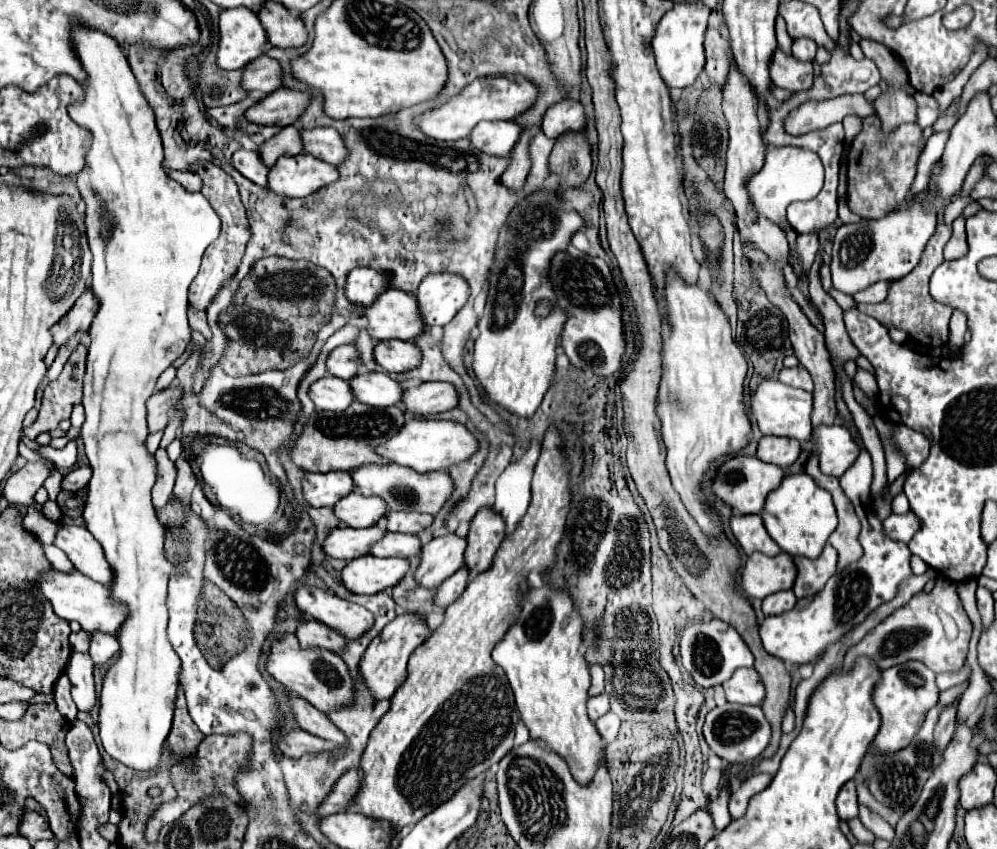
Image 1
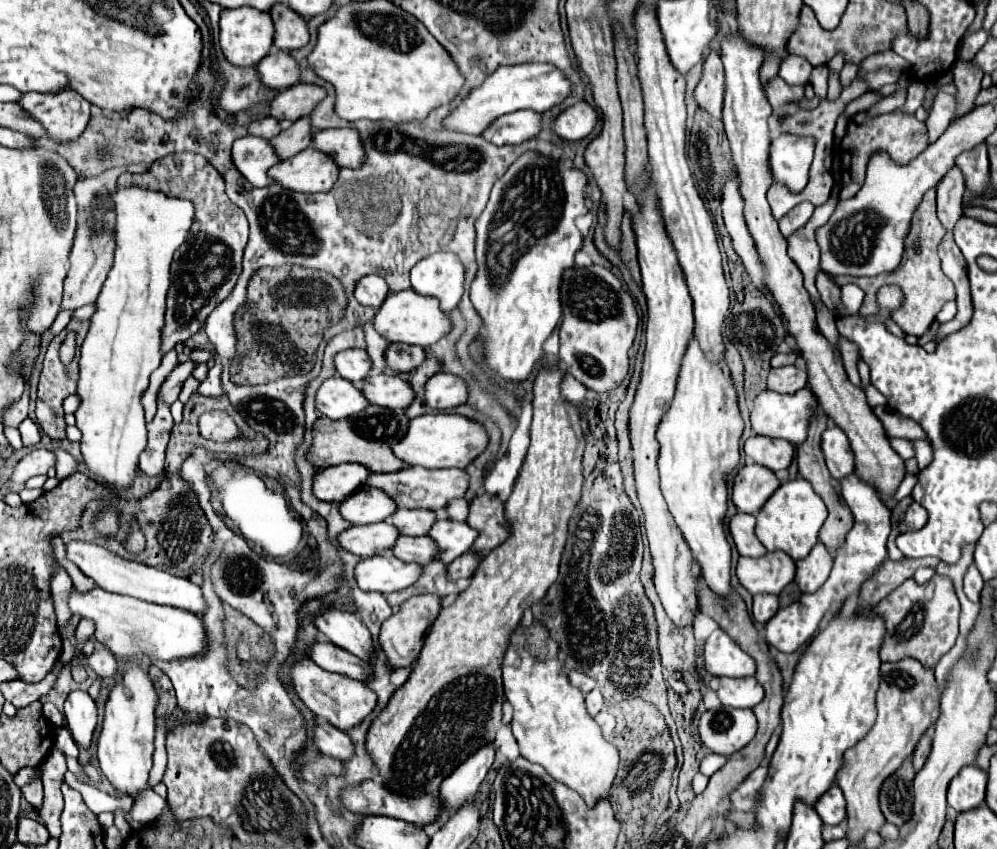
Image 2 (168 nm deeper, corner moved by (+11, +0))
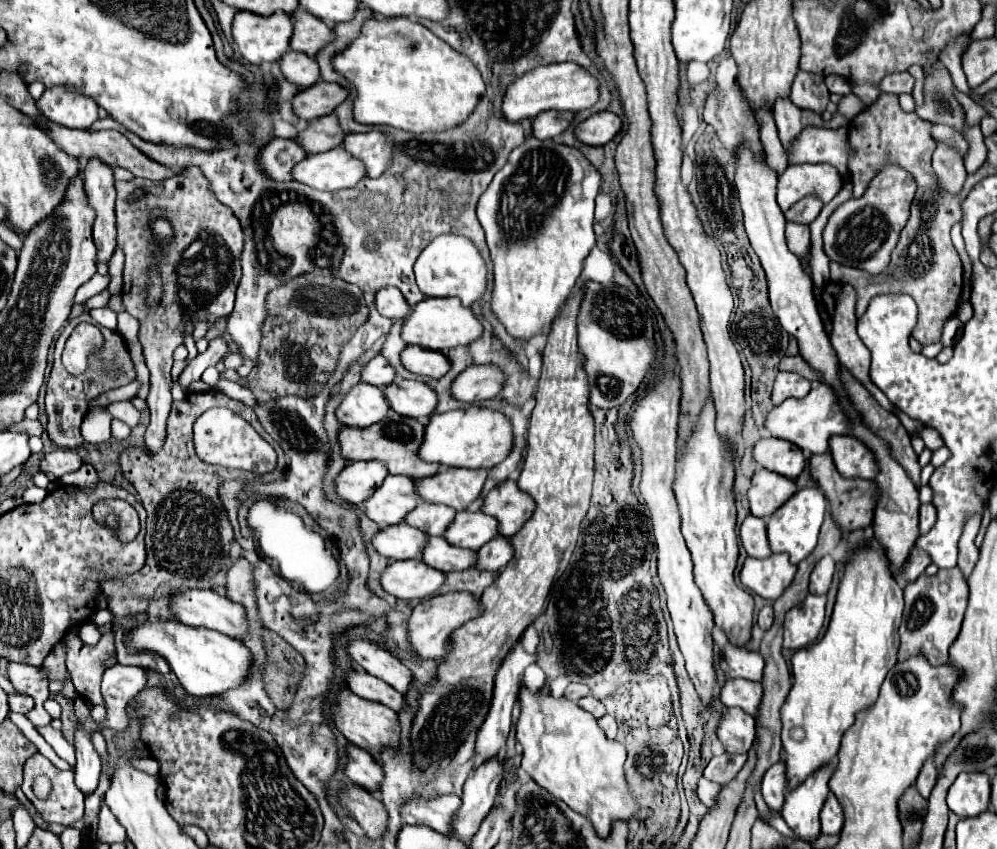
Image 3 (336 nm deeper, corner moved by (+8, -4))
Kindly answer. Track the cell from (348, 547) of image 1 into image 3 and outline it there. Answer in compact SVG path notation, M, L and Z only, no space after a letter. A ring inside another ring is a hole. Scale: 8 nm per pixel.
M401 523L381 529L375 535L373 545L381 555L391 559L419 559L427 541L429 535L425 535L425 531Z

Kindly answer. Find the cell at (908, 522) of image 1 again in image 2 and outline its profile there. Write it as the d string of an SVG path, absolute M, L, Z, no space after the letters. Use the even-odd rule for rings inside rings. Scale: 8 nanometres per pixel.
M912 503L912 505L906 509L904 517L898 519L898 525L896 525L896 527L898 527L900 533L918 531L918 529L922 529L922 527L926 525L926 519L928 519L926 509L924 509L922 505L918 505L918 503Z

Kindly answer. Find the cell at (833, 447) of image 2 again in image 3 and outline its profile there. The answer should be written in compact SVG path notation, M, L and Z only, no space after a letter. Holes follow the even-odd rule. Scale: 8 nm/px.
M833 435L829 439L829 449L835 467L843 477L877 477L877 459L861 439L853 435Z

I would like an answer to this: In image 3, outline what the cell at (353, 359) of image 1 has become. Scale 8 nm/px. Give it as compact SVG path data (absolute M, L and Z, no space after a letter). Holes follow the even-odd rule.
M377 355L371 359L363 369L363 381L379 387L387 387L395 379L395 369L389 365L389 361L383 355Z

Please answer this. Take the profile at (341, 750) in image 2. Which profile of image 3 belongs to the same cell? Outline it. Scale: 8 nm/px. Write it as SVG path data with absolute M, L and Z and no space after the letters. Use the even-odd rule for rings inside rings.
M349 745L349 761L345 767L345 775L351 779L351 783L365 787L365 791L377 793L377 787L381 787L383 779L383 767L367 751Z

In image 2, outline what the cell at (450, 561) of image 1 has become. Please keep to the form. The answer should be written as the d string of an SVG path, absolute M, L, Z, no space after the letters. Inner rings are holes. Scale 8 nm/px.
M442 519L442 521L434 523L428 537L432 537L438 545L436 561L448 565L456 557L466 553L472 547L472 543L478 535L466 523L456 523L456 521L450 521L450 519Z

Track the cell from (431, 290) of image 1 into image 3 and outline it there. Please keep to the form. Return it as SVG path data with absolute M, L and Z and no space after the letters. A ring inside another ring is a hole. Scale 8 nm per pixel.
M463 235L435 237L415 261L415 279L427 297L459 297L465 307L479 301L487 289L487 265L479 249Z

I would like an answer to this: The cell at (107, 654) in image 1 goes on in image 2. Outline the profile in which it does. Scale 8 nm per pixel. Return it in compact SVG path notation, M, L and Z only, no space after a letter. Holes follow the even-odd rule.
M102 649L102 651L92 651L90 655L84 657L84 663L86 663L88 667L92 667L92 669L94 669L98 675L102 675L102 677L112 677L112 675L116 673L116 669L118 669L114 655L112 655L110 651L106 651L106 649Z

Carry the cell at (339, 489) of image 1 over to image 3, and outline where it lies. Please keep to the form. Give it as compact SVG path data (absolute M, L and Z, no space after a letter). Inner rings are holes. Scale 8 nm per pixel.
M351 461L337 477L337 495L347 503L363 503L389 475L381 461Z

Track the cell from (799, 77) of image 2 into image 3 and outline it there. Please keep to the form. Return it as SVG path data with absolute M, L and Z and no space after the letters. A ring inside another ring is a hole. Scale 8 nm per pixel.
M799 71L797 77L795 77L795 81L793 81L791 97L789 99L799 109L809 109L809 111L821 115L827 109L829 91L827 91L821 75Z

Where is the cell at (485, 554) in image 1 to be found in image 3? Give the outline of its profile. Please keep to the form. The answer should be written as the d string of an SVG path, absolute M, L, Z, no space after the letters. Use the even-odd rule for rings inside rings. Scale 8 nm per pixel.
M507 479L507 481L499 483L495 489L491 489L483 501L483 513L499 519L499 533L505 537L513 537L521 529L521 525L529 519L529 515L533 515L533 507L535 507L535 503L533 503L531 495L525 495L517 487L517 481L511 481L511 479Z

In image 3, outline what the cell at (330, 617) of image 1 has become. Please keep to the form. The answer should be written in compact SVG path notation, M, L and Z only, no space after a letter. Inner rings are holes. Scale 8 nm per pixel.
M351 641L347 645L347 651L353 657L353 661L357 665L361 665L369 675L375 675L375 677L383 679L393 689L407 695L407 691L413 683L413 675L387 649L381 649L379 645L371 643L371 641Z

